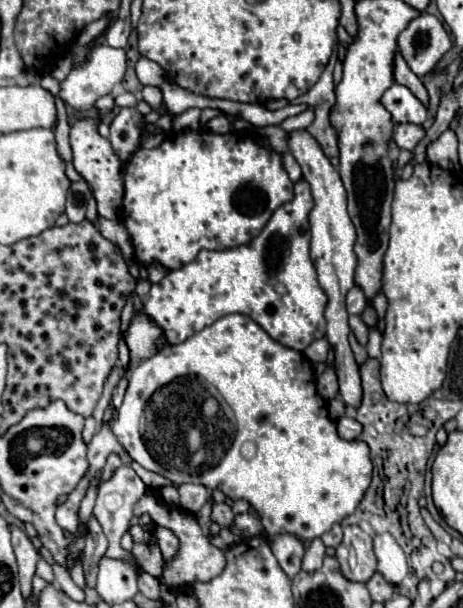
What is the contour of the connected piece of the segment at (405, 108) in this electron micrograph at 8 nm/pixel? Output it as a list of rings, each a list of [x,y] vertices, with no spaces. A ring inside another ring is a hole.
[[[392,84],[384,96],[382,104],[392,114],[394,122],[414,122],[422,124],[426,120],[426,106],[410,92],[410,88],[402,84]]]

